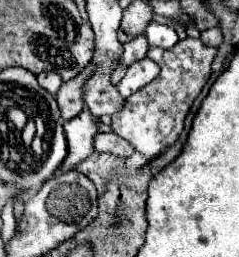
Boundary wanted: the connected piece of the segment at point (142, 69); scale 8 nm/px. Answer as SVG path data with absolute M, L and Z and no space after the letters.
M144 57L144 59L136 61L134 65L128 67L124 79L122 79L120 85L118 85L120 95L122 95L124 99L130 97L134 91L138 91L138 89L142 89L144 85L148 85L150 79L154 79L158 73L160 73L160 69L158 69L158 65L156 65L152 59Z

